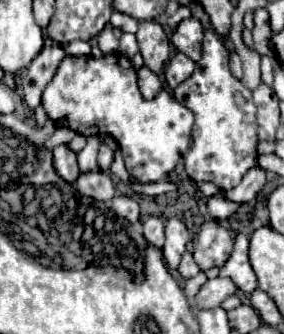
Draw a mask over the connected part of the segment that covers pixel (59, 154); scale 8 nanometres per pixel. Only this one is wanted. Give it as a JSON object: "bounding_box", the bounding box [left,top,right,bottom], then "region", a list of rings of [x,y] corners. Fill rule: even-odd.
{"bounding_box":[53,145,81,183],"region":[[[59,145],[53,149],[53,163],[55,163],[57,173],[69,183],[75,183],[77,177],[81,175],[77,167],[77,153],[71,151],[67,145]]]}

